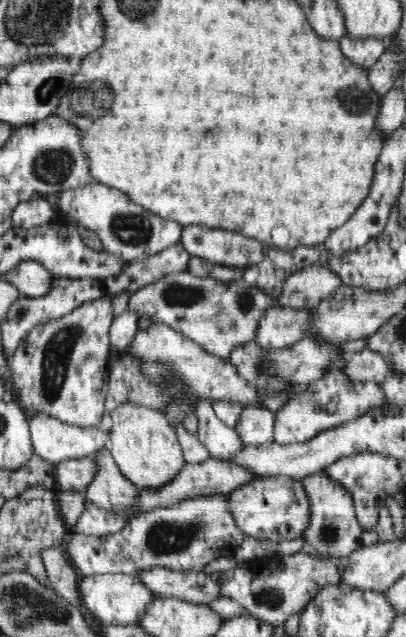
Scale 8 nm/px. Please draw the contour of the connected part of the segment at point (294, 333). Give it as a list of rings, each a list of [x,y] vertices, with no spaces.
[[[283,306],[267,307],[254,330],[254,343],[265,350],[281,349],[305,339],[304,331],[311,322],[306,309]]]

